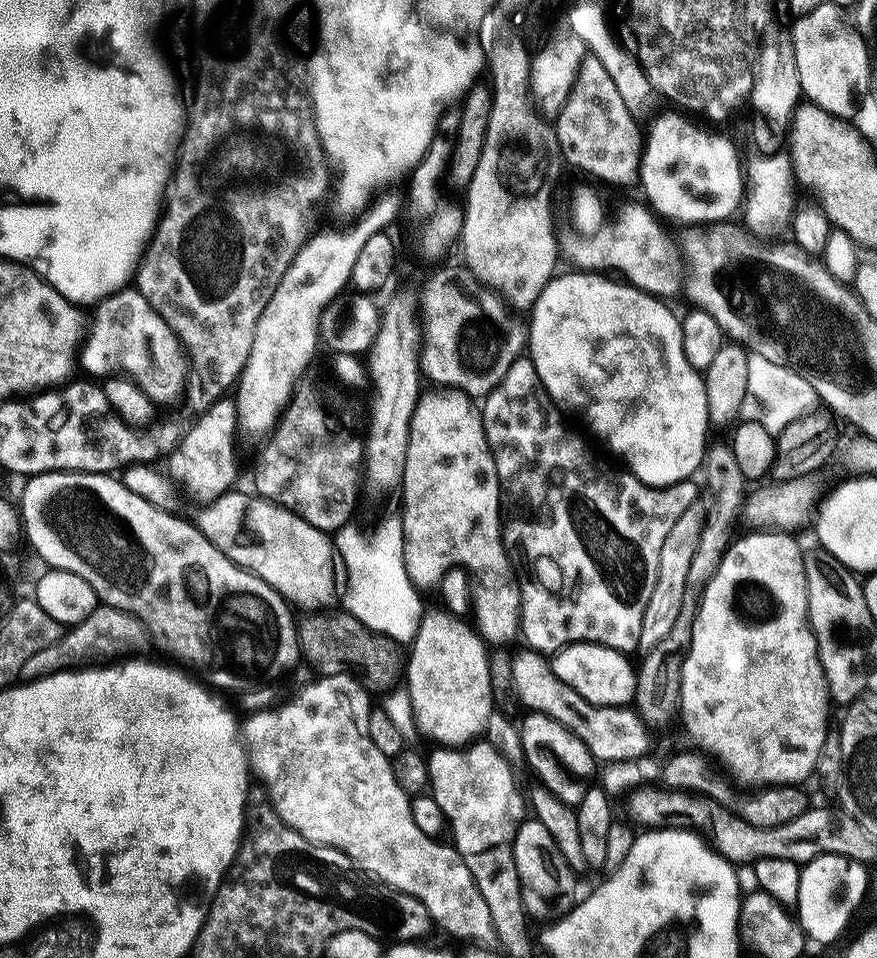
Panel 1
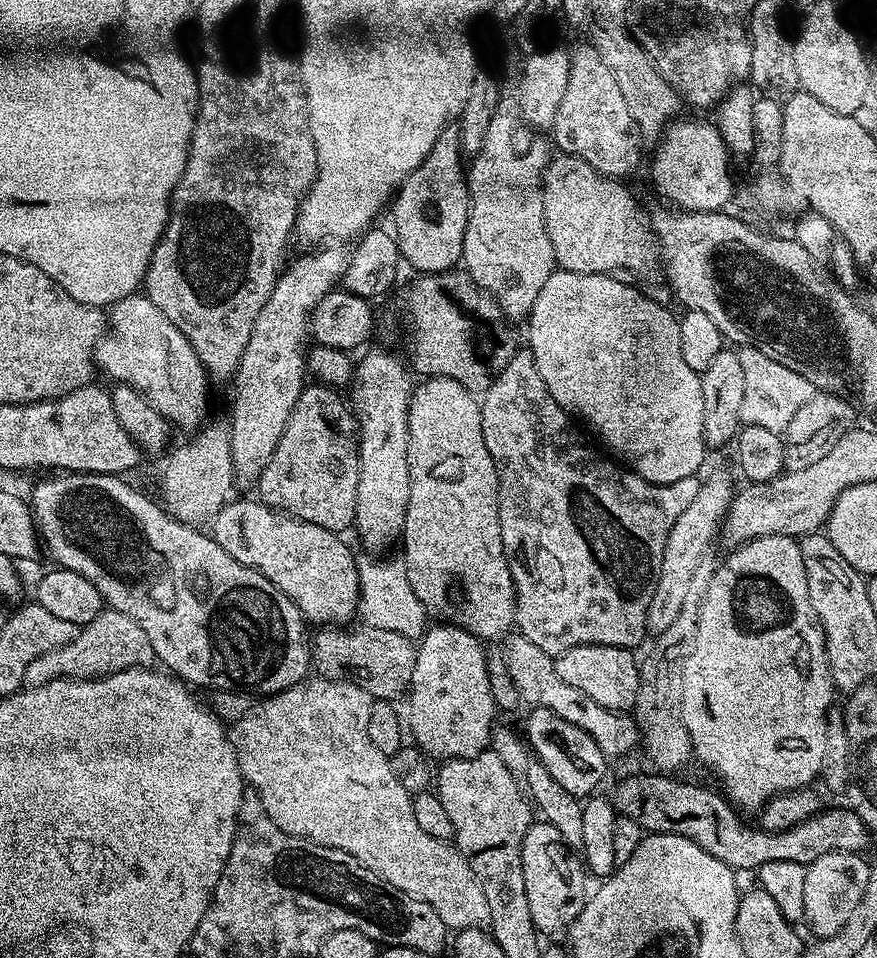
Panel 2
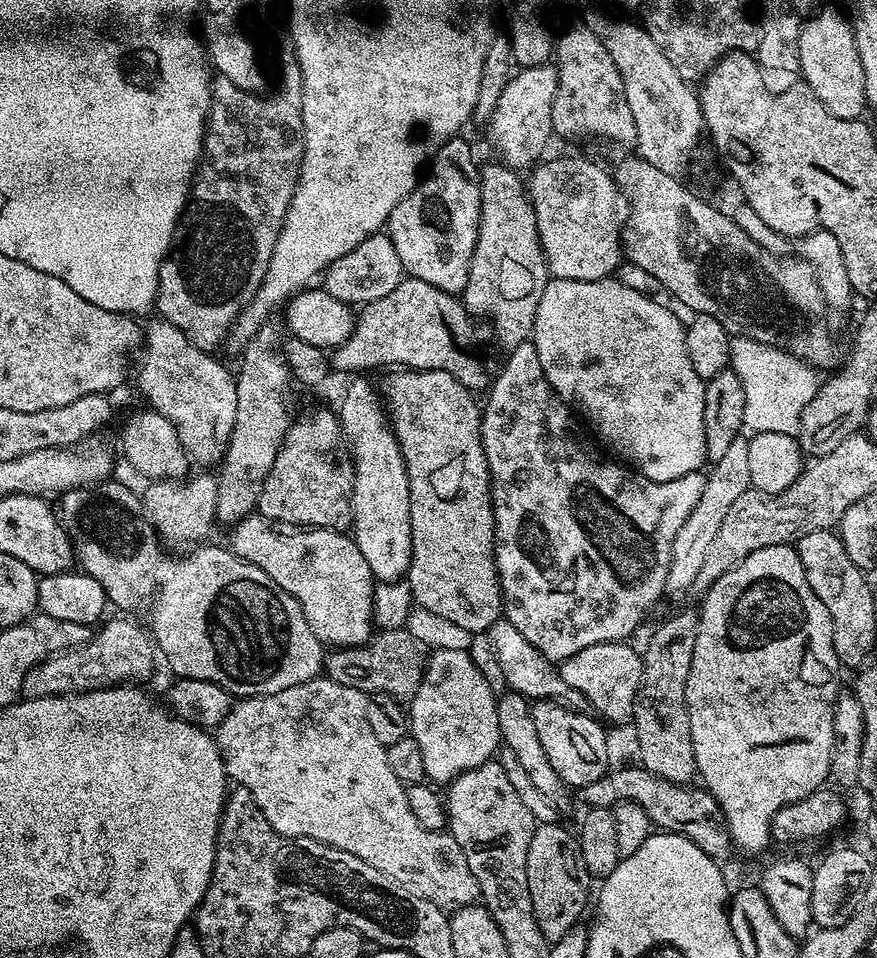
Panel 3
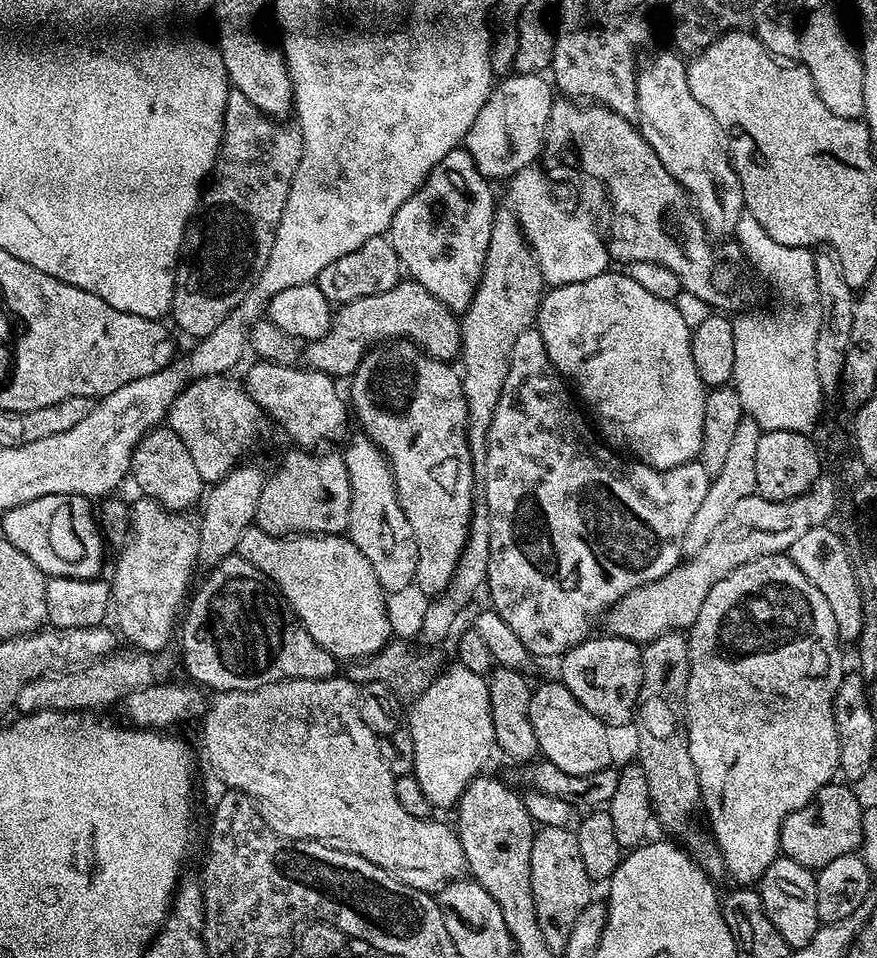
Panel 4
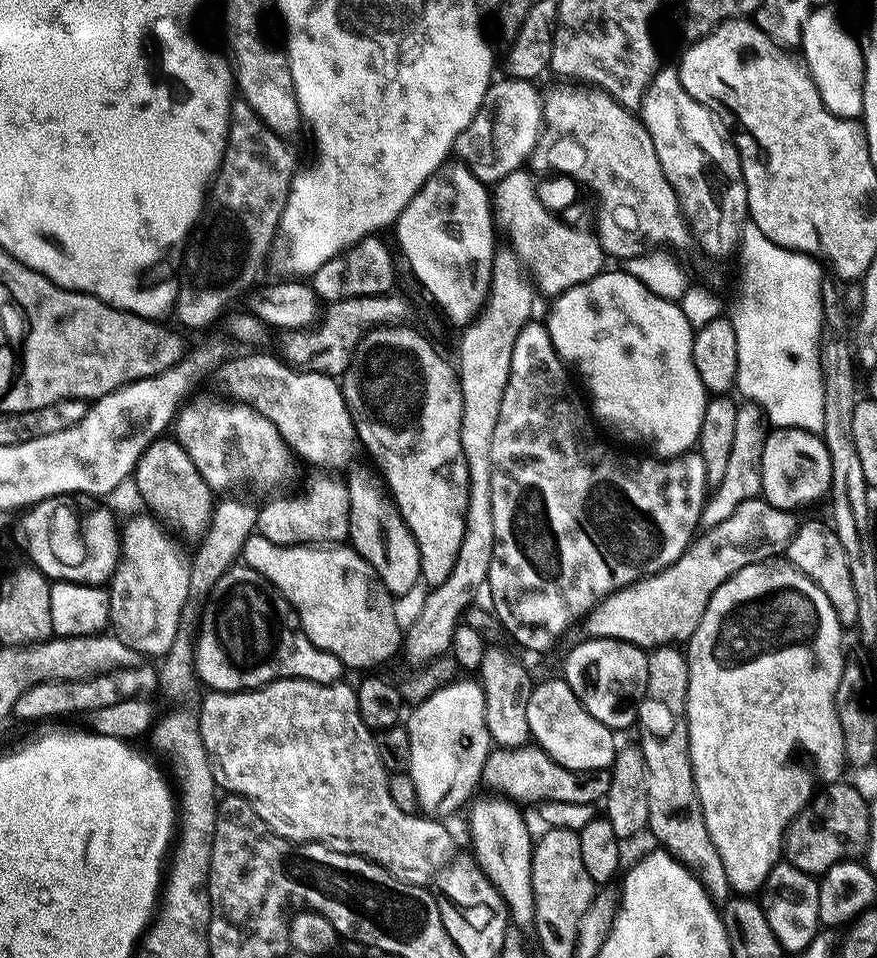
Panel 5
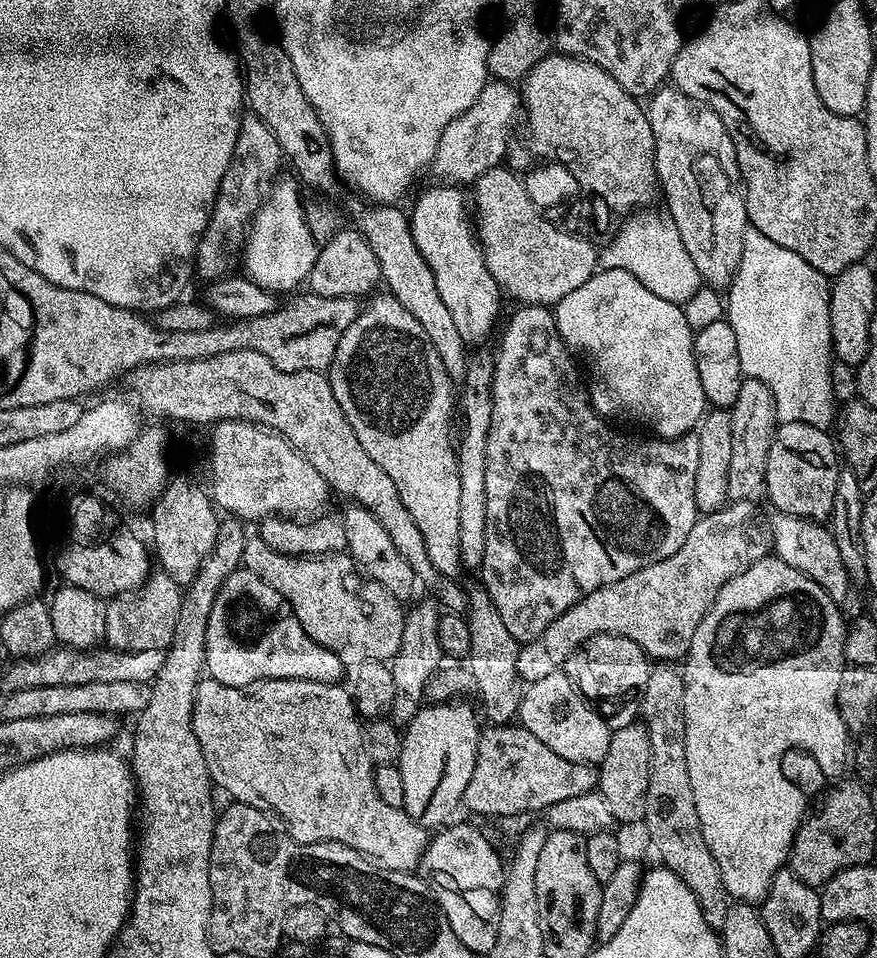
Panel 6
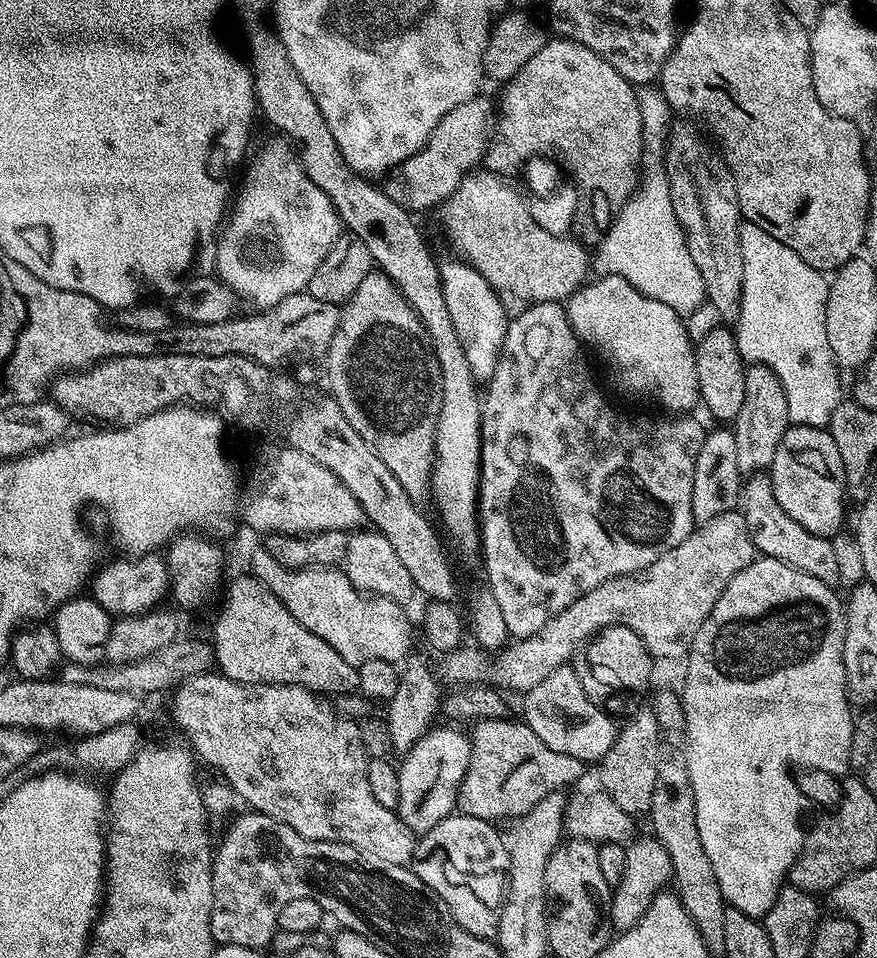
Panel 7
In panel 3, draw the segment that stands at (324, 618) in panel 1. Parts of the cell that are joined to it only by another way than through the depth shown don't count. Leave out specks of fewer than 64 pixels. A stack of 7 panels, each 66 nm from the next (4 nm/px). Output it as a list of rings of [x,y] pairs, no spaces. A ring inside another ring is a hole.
[[[405,627],[389,628],[377,631],[365,644],[329,651],[324,658],[324,672],[327,679],[338,682],[342,686],[357,688],[359,692],[365,694],[385,692],[401,702],[411,702],[414,694],[418,694],[418,686],[424,677],[424,667],[428,664],[429,655],[429,646],[414,638],[413,634],[410,634]]]

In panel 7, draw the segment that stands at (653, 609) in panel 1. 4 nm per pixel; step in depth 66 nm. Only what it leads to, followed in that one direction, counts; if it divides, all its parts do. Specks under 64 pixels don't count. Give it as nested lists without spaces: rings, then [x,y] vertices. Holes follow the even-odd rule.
[[[764,364],[751,365],[746,371],[746,399],[742,401],[742,410],[738,410],[732,428],[734,442],[738,442],[740,473],[751,474],[768,470],[789,427],[786,390],[782,390],[774,370],[770,370]]]

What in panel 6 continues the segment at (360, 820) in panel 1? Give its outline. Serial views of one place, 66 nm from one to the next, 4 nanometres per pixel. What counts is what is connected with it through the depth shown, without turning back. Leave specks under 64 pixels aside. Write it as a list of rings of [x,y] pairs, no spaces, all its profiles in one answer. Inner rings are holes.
[[[204,678],[196,685],[192,729],[194,734],[198,734],[198,746],[202,746],[202,754],[206,754],[206,762],[213,781],[219,787],[221,784],[232,795],[229,797],[233,801],[254,806],[258,810],[271,814],[275,819],[277,816],[285,824],[283,827],[286,829],[287,835],[293,836],[298,842],[321,844],[332,840],[335,844],[345,844],[364,853],[369,860],[379,864],[381,868],[389,868],[395,872],[412,872],[419,869],[420,859],[424,857],[424,852],[428,848],[429,829],[410,819],[403,808],[386,806],[386,802],[382,802],[382,798],[378,798],[378,790],[374,786],[374,763],[365,744],[366,732],[362,727],[362,720],[357,713],[356,704],[352,700],[352,693],[343,683],[323,684],[309,680],[262,680],[259,684],[247,684],[244,688],[235,688],[211,678]]]

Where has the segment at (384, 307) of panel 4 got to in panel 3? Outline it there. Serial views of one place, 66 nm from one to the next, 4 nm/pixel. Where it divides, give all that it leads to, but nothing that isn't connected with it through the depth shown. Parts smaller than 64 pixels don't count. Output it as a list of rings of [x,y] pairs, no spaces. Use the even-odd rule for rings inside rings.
[[[405,278],[398,282],[398,286],[394,286],[394,290],[390,290],[390,294],[386,294],[386,298],[378,298],[374,302],[363,305],[359,309],[358,319],[353,323],[352,333],[345,338],[344,343],[338,345],[336,348],[331,349],[330,364],[333,369],[336,368],[340,372],[356,372],[352,374],[364,374],[367,368],[374,368],[378,364],[392,364],[388,366],[405,366],[407,368],[415,368],[417,370],[443,370],[446,374],[450,374],[455,380],[460,383],[464,388],[469,390],[477,390],[476,388],[485,389],[490,382],[490,372],[484,369],[484,360],[476,353],[476,340],[480,340],[484,336],[484,332],[480,328],[476,328],[477,321],[471,316],[464,308],[463,299],[459,295],[451,292],[443,292],[438,290],[430,282],[422,282],[421,280],[413,280]]]

